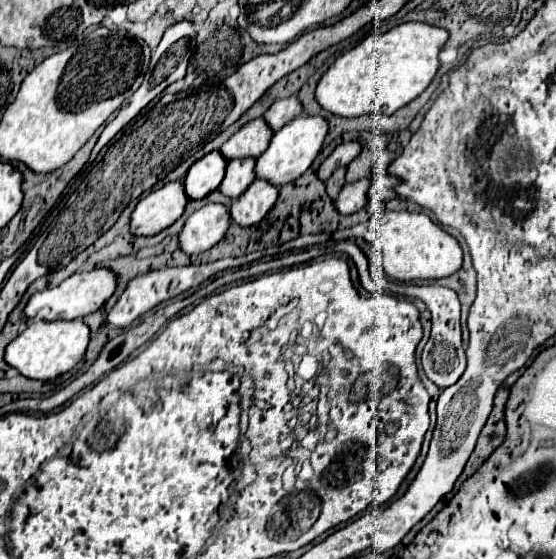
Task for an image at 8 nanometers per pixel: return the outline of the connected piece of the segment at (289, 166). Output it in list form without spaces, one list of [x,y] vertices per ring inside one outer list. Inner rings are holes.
[[[315,115],[295,117],[273,135],[269,147],[261,153],[261,157],[257,157],[257,163],[255,163],[257,179],[265,179],[275,187],[281,187],[285,183],[299,179],[321,153],[327,133],[329,133],[329,121],[325,117],[315,117]]]

